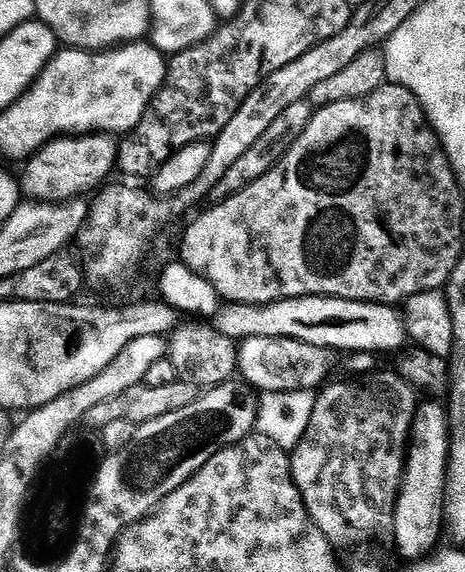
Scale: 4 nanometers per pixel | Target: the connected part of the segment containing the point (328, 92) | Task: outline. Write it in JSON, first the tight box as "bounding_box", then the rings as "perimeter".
{"bounding_box":[243,50,387,170],"perimeter":[[[368,50],[363,52],[357,59],[352,60],[344,70],[340,71],[337,76],[333,76],[333,78],[317,84],[313,90],[307,92],[305,99],[296,100],[290,107],[283,111],[282,114],[278,116],[277,120],[273,121],[263,138],[260,139],[260,141],[252,147],[247,156],[245,156],[243,161],[246,167],[249,170],[254,169],[254,165],[262,158],[263,154],[275,142],[285,137],[291,129],[295,132],[307,127],[307,121],[309,119],[307,103],[313,106],[312,108],[318,110],[322,107],[327,107],[331,103],[339,103],[342,100],[366,99],[371,96],[372,93],[382,89],[387,77],[386,55],[379,50]]]}

